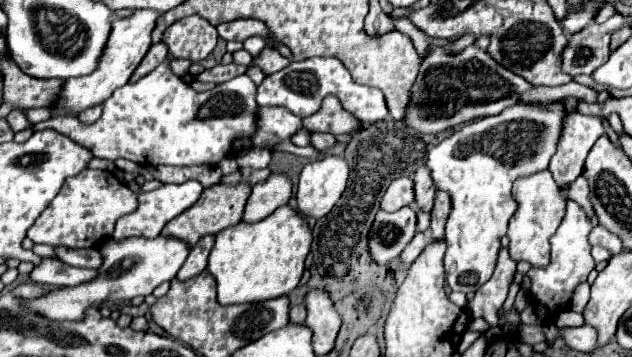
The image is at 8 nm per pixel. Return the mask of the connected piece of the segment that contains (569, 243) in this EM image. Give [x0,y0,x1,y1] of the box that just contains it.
[528,200,596,316]

